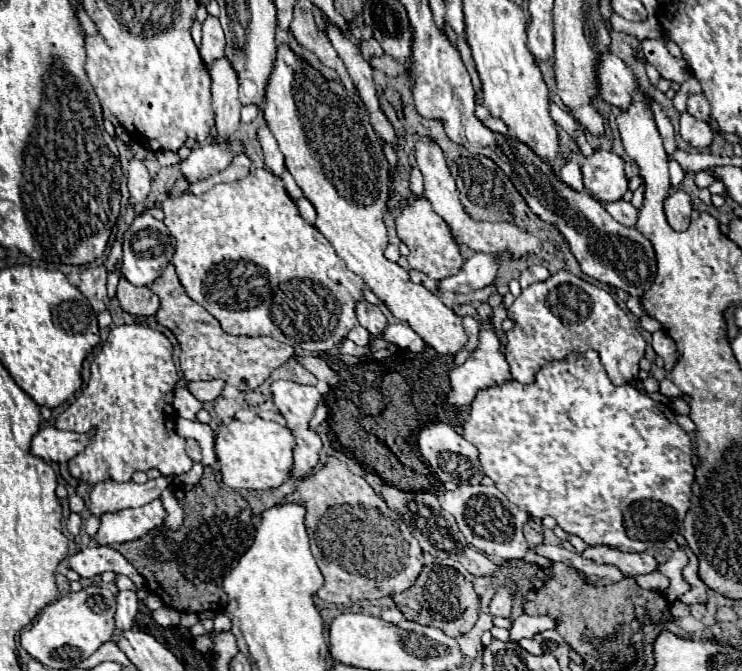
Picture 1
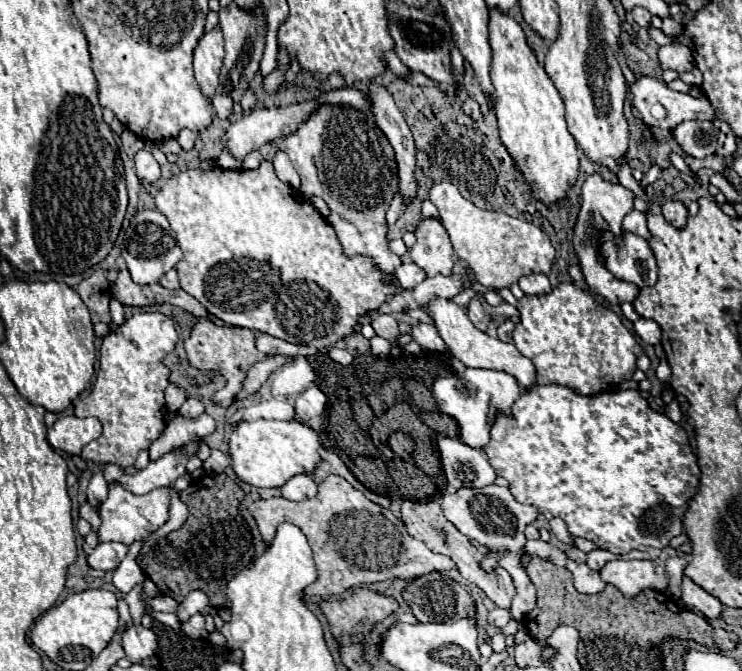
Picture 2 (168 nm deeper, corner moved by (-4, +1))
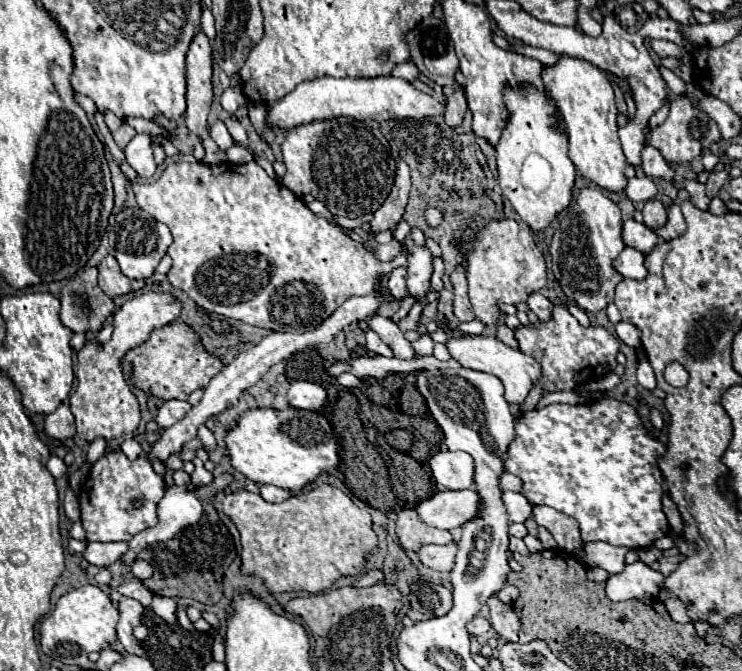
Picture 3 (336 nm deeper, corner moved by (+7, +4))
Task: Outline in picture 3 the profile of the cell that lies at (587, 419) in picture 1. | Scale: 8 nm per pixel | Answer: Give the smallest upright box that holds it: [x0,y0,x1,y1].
[504,400,670,548]

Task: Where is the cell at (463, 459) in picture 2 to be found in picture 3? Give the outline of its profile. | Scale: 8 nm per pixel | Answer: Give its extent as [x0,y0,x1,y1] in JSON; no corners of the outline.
[430,450,474,490]

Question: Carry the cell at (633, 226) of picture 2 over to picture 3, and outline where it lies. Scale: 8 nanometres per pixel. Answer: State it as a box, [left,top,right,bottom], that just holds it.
[622,220,660,254]

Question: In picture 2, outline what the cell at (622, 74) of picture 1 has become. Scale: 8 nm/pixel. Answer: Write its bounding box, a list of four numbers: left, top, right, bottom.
[629,75,715,129]

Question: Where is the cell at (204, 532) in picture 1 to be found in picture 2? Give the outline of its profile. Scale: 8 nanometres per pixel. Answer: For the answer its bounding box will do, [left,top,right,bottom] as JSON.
[137,473,255,609]

